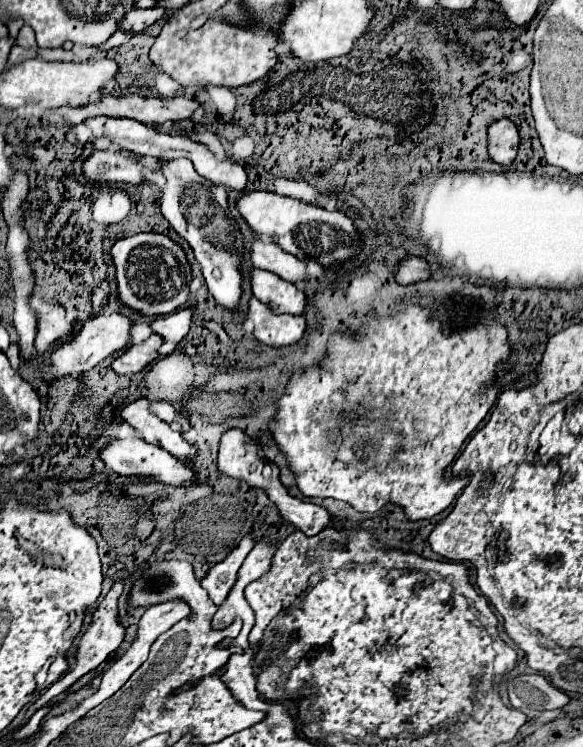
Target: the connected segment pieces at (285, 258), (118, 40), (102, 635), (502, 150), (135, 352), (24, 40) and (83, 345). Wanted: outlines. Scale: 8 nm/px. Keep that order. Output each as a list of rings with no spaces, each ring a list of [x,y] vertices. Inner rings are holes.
[[[259,238],[251,246],[251,260],[253,260],[255,268],[275,272],[275,274],[279,274],[281,278],[285,278],[289,282],[305,284],[309,280],[307,264],[303,260],[295,258],[293,254],[283,252],[275,242]]]
[[[117,31],[111,38],[109,38],[109,40],[107,40],[107,42],[97,46],[97,48],[108,50],[128,42],[133,36],[135,36],[135,34]]]
[[[115,582],[113,584],[113,588],[109,590],[109,594],[97,604],[97,608],[93,610],[93,622],[91,622],[91,626],[83,632],[83,638],[79,640],[79,650],[77,650],[77,664],[63,676],[63,678],[59,678],[29,710],[27,710],[27,714],[25,714],[25,718],[29,718],[29,714],[33,712],[33,710],[37,710],[39,706],[43,706],[45,702],[49,702],[51,698],[55,698],[57,694],[61,694],[61,692],[65,692],[77,678],[81,678],[83,674],[87,674],[89,670],[93,670],[95,666],[99,666],[111,652],[119,652],[121,650],[121,644],[123,644],[123,638],[125,638],[125,626],[121,624],[121,620],[119,620],[119,608],[117,608],[117,604],[119,604],[119,596],[121,596],[121,592],[123,592],[123,588],[121,588],[121,582]]]
[[[499,120],[489,126],[489,156],[491,160],[509,166],[519,150],[519,132],[513,122]]]
[[[151,334],[145,342],[137,344],[137,346],[129,346],[127,352],[113,362],[113,370],[117,374],[125,374],[125,376],[133,376],[133,374],[141,372],[151,360],[159,358],[159,348],[163,342],[165,340],[159,334]]]
[[[23,26],[23,28],[21,28],[19,38],[17,38],[17,46],[21,46],[21,48],[37,48],[35,32],[33,32],[31,26]]]
[[[111,312],[111,314],[97,314],[93,320],[87,320],[81,328],[79,334],[75,334],[71,340],[67,340],[65,344],[59,344],[47,358],[45,364],[49,364],[49,370],[43,370],[45,380],[53,380],[53,378],[61,378],[67,374],[81,374],[87,372],[89,368],[97,366],[99,362],[103,362],[105,358],[117,354],[119,350],[129,346],[131,340],[131,326],[133,322],[119,312]]]

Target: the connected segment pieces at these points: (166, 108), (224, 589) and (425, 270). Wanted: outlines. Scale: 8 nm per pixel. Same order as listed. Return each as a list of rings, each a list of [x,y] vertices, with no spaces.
[[[129,94],[129,96],[105,96],[105,98],[101,98],[99,104],[87,104],[87,106],[81,106],[81,108],[67,108],[65,106],[65,108],[59,110],[59,114],[65,114],[71,124],[81,124],[81,122],[85,122],[91,116],[133,118],[133,120],[139,120],[143,124],[151,124],[151,122],[161,124],[161,122],[187,120],[199,108],[201,108],[201,104],[197,100],[193,100],[193,98],[187,98],[187,96],[179,96],[179,98],[173,98],[173,100],[163,100],[163,98],[143,98],[143,96],[137,96],[137,94]]]
[[[253,534],[243,536],[239,546],[233,548],[225,560],[215,564],[201,580],[201,586],[207,590],[207,594],[215,606],[221,606],[225,602],[225,598],[229,596],[233,582],[237,582],[237,572],[239,572],[243,560],[247,558],[249,550],[253,550],[253,546],[255,546]]]
[[[411,256],[399,264],[395,278],[399,284],[417,284],[431,278],[431,266],[425,258]]]

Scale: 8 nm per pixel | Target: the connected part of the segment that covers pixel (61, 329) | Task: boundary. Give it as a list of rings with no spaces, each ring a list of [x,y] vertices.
[[[57,304],[49,314],[39,314],[37,330],[35,350],[37,354],[45,354],[57,340],[69,338],[73,334],[73,324],[65,320],[65,310]]]

